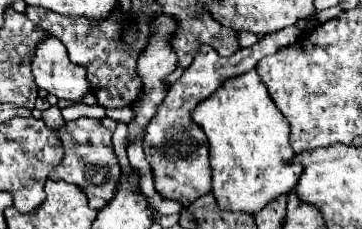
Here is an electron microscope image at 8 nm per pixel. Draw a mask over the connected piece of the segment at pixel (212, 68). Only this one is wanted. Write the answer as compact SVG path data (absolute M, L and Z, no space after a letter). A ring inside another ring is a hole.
M286 27L282 31L276 31L276 33L262 37L250 49L238 49L232 57L220 57L214 51L214 47L210 47L210 45L200 47L192 65L184 71L184 75L176 83L172 83L164 103L158 107L154 119L148 123L148 127L144 131L144 153L146 153L146 159L152 167L156 191L162 197L178 199L188 207L192 201L196 201L198 197L208 195L212 191L212 169L208 163L208 147L204 145L206 135L192 121L194 107L198 103L202 103L204 99L208 99L226 79L236 77L236 75L244 75L246 71L252 71L262 57L274 55L276 51L290 47L290 43L296 43L298 37L300 37L298 27ZM186 137L198 145L196 147L180 145L180 141L186 141Z

